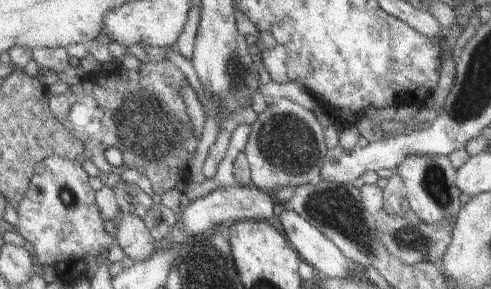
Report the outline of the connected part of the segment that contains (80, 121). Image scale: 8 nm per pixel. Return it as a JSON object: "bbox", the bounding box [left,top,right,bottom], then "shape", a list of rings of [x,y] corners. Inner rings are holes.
{"bbox":[48,59,200,196],"shape":[[[167,59],[142,63],[138,70],[125,70],[119,64],[111,66],[111,69],[115,71],[108,72],[103,69],[102,72],[86,74],[81,84],[70,87],[67,92],[62,92],[62,95],[50,97],[48,108],[56,120],[84,142],[85,160],[90,160],[98,170],[116,172],[119,176],[126,169],[136,168],[139,174],[151,181],[154,193],[162,196],[175,187],[178,179],[188,179],[184,162],[189,163],[200,138],[194,137],[191,130],[189,131],[185,101],[177,94],[181,85],[188,83],[187,79],[180,69]],[[112,146],[124,155],[120,168],[111,166],[105,158],[107,148]]]}

